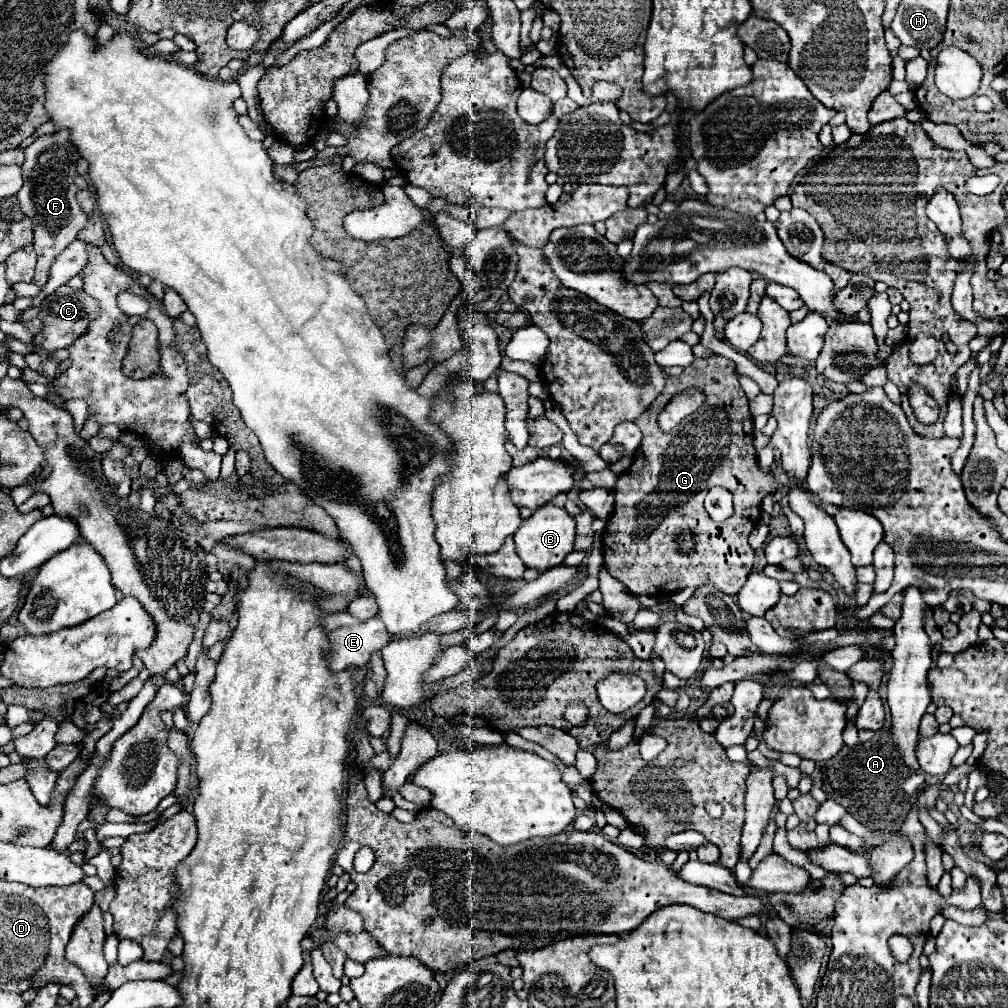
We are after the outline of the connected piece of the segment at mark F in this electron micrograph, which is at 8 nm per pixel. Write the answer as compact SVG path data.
M58 130L54 134L40 136L26 150L26 160L22 164L24 186L16 194L22 212L34 222L34 250L38 254L34 284L44 286L48 280L48 270L56 256L76 240L76 234L88 224L88 214L78 206L76 192L76 164L82 158L78 148L70 142L70 130Z

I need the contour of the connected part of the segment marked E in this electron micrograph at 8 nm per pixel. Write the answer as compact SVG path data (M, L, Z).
M336 612L336 614L324 616L324 628L332 640L332 662L330 662L332 670L344 670L348 666L366 666L370 656L380 652L380 648L390 640L388 630L384 628L380 616L360 622L348 612Z

